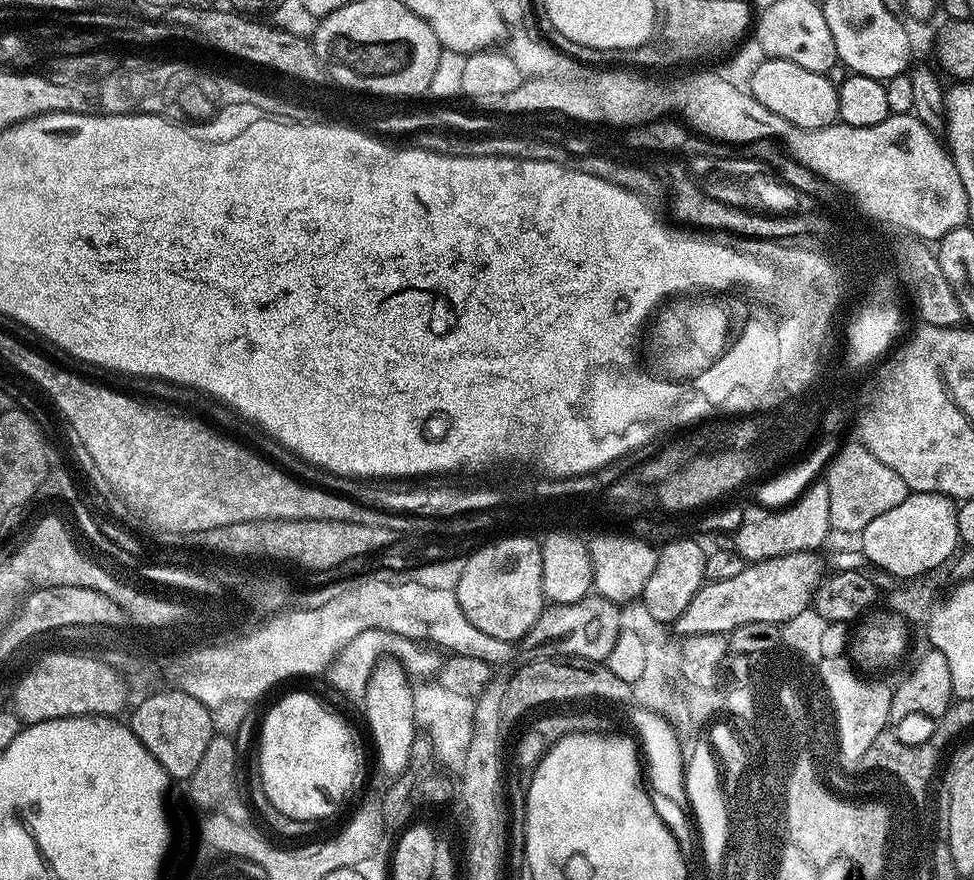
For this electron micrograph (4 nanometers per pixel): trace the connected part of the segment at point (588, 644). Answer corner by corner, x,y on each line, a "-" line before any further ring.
589,594
569,604
552,604
545,607
538,622
530,626
522,641
523,651
529,653
549,649
560,658
580,657
607,661
610,650
614,650
614,642
618,642
622,627
620,612
621,609
613,600
607,600
599,594

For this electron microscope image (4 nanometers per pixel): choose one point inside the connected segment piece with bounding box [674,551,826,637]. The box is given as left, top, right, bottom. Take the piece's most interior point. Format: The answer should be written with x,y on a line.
768,591

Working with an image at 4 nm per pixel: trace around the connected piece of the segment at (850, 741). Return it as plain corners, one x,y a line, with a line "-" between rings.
829,624
822,637
822,646
826,656
822,671
828,686
831,689
831,701
833,713
840,716
840,737
843,737
844,752
847,756
859,755
864,747
862,730
871,729
871,735
876,736
884,732
890,724
890,702
892,701
893,689
887,688
880,680
863,680
863,675
858,674
857,669
851,663
836,662
845,655
846,645
849,642
849,625

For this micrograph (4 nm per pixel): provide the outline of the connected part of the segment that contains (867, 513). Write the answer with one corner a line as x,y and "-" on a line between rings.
859,442
841,443
836,455
826,468
826,487
828,490
828,505
830,506
830,522
835,531
863,532
878,514
886,514
886,510
894,510
898,502
902,502
910,494
910,489
898,474
886,462
878,462
870,450

